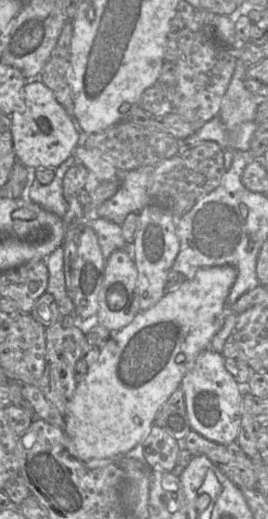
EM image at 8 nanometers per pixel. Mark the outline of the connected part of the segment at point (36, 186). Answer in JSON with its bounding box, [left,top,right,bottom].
[28,155,78,218]

